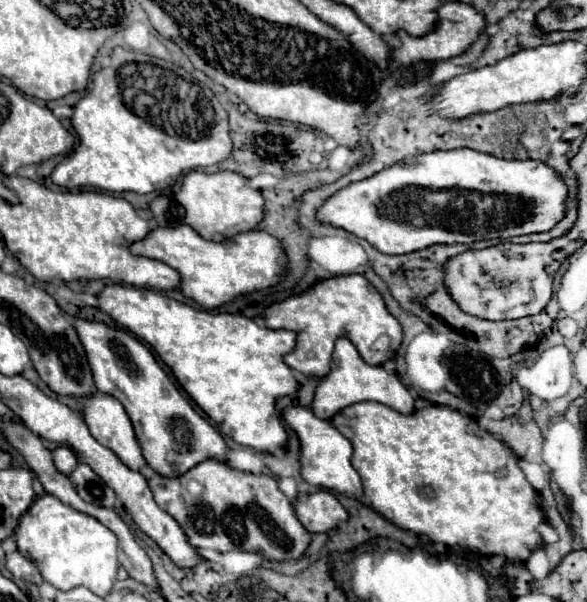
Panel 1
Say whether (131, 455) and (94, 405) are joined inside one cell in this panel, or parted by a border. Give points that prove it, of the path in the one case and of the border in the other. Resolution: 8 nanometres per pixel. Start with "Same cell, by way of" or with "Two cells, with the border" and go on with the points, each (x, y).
Same cell, by way of (115, 424)

